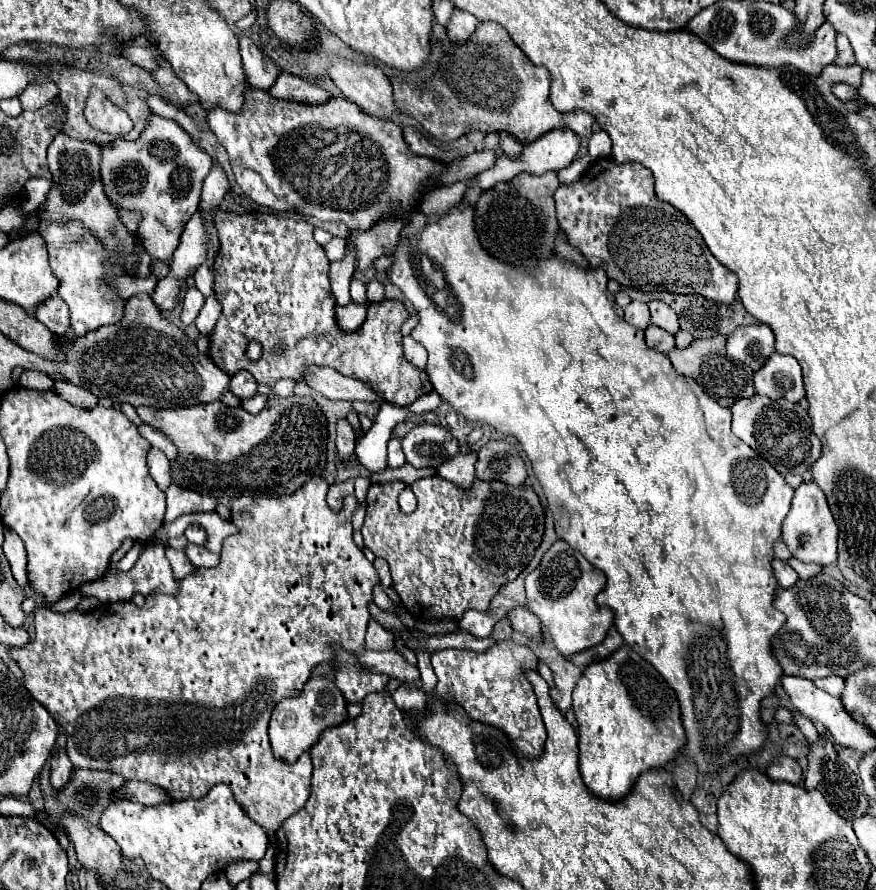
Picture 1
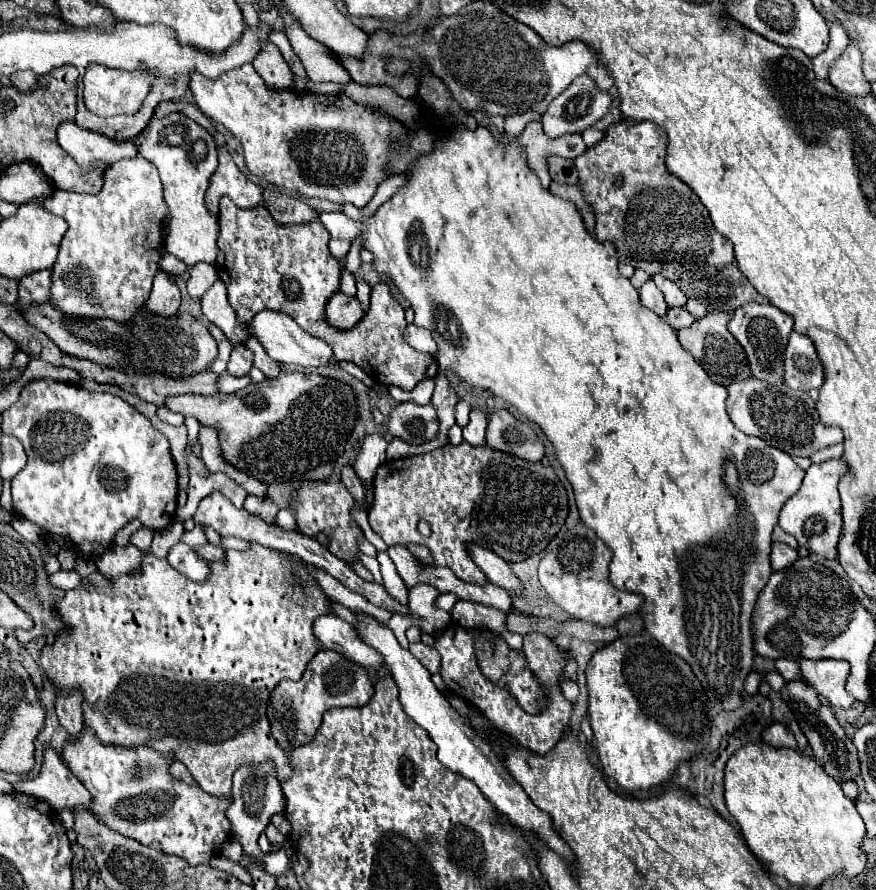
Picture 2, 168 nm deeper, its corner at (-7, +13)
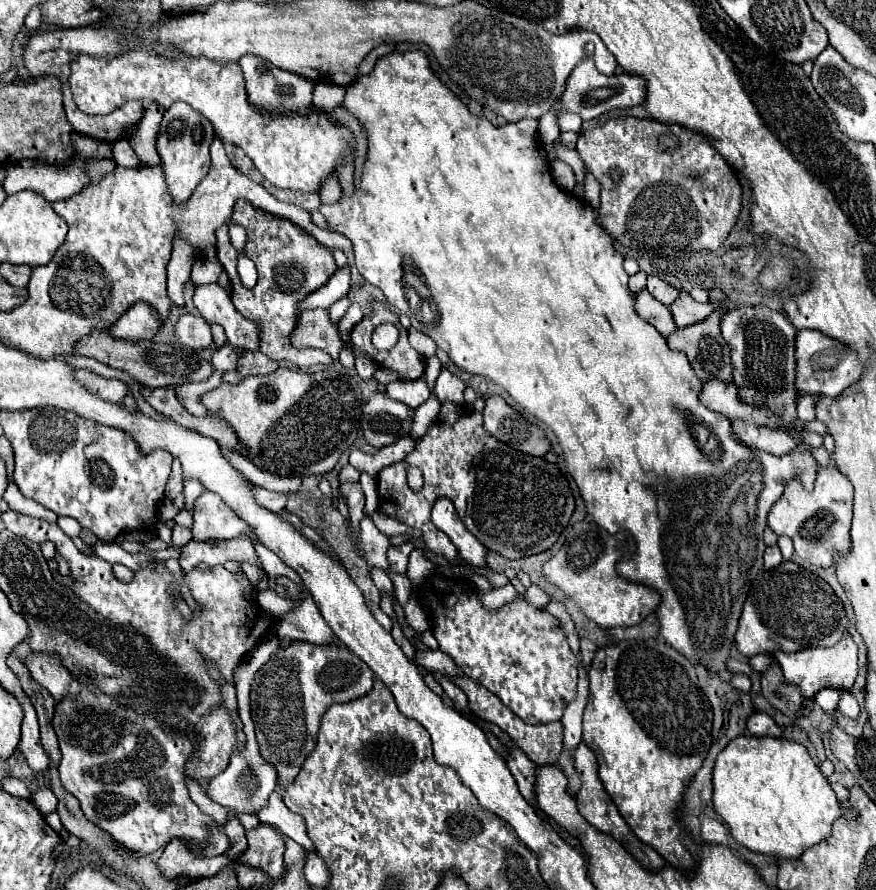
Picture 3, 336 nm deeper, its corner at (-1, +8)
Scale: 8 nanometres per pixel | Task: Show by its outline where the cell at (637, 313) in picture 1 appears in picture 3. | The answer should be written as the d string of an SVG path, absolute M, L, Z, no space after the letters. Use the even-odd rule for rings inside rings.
M641 289L637 293L637 305L635 305L637 313L651 323L663 337L671 335L677 327L673 323L673 317L669 313L669 307L665 307L663 303L659 303L655 297L651 297L651 293L647 289Z

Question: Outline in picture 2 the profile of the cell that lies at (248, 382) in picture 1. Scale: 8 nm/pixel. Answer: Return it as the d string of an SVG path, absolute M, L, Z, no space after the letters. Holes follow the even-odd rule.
M233 346L229 364L227 364L227 372L233 376L245 376L249 374L253 366L253 354L247 346Z

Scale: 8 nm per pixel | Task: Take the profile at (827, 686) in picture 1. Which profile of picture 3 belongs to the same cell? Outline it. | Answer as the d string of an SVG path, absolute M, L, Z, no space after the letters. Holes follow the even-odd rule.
M847 635L845 639L841 639L841 643L837 643L831 649L813 647L811 651L775 655L775 661L781 665L785 679L803 691L805 699L815 699L815 695L827 687L849 689L853 685L857 673L857 645L851 639L851 635Z

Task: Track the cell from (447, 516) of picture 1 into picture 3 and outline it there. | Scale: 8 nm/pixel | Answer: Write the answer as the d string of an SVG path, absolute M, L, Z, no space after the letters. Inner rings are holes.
M463 411L455 427L433 423L411 455L379 473L377 491L379 511L417 531L425 549L445 557L451 565L459 565L457 549L431 523L431 509L441 497L453 501L463 525L487 549L507 559L523 559L547 551L567 527L575 509L571 487L555 463L519 453L493 439L483 429L481 413L475 411ZM409 467L417 467L423 473L425 483L419 493L413 493L407 485Z

